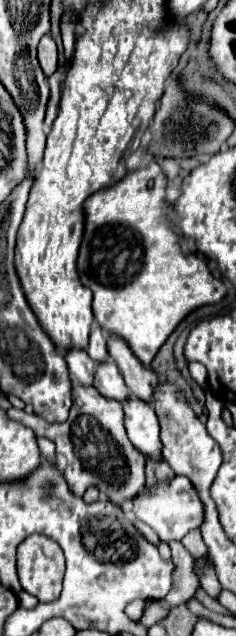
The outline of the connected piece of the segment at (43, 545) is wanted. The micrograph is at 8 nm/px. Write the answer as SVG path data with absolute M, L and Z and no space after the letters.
M34 534L28 536L20 546L18 546L18 576L20 584L26 592L34 594L40 602L52 602L60 596L62 592L62 576L64 576L64 554L62 548L50 540L48 536Z

